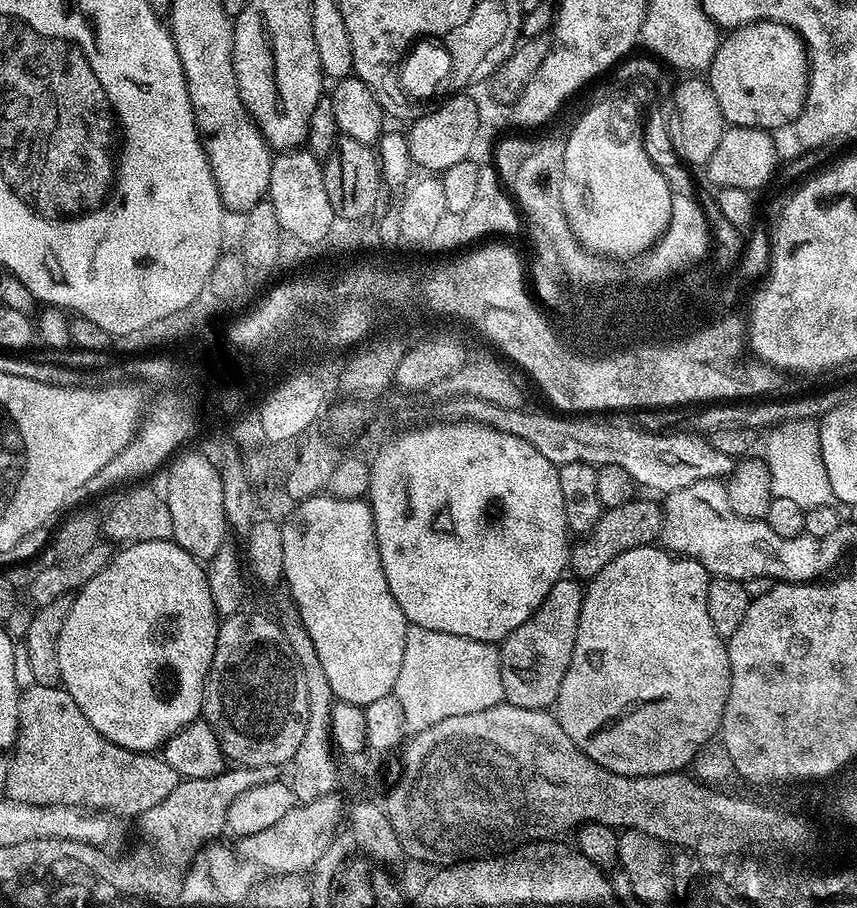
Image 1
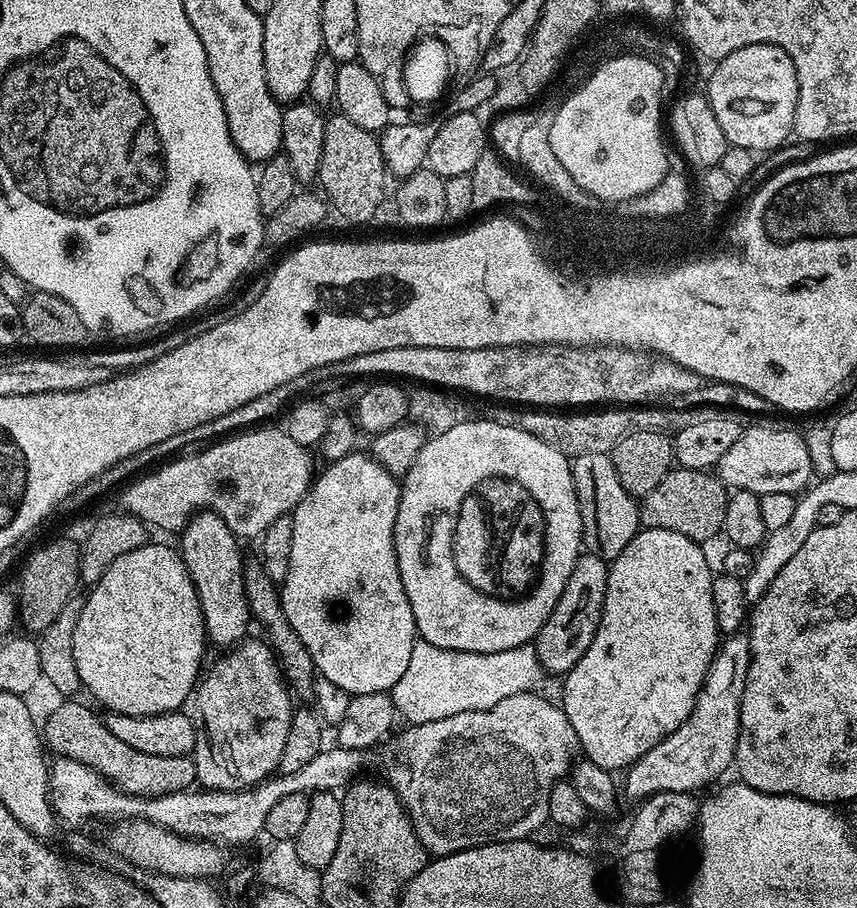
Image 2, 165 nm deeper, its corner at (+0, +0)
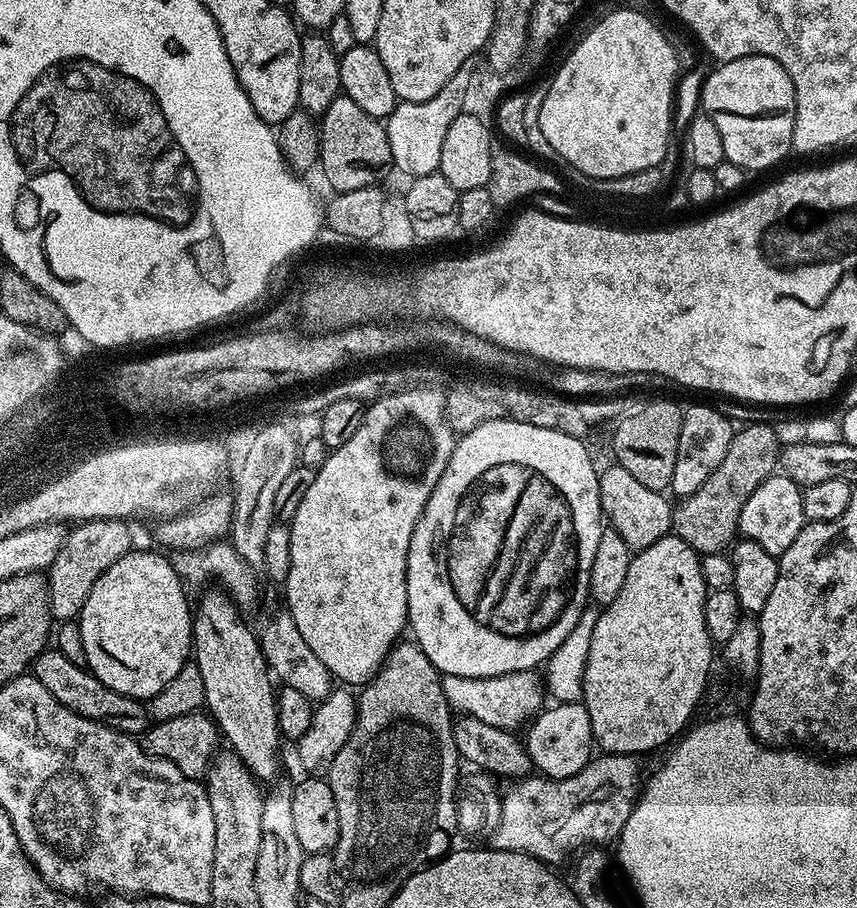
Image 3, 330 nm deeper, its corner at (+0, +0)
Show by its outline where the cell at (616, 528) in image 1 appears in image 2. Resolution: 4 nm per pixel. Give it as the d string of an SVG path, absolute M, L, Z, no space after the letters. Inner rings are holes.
M676 466L666 474L666 478L662 478L662 482L658 482L658 486L654 486L654 490L650 490L650 494L639 501L640 522L644 528L674 530L674 534L705 542L711 536L721 535L729 495L729 489L711 471Z

